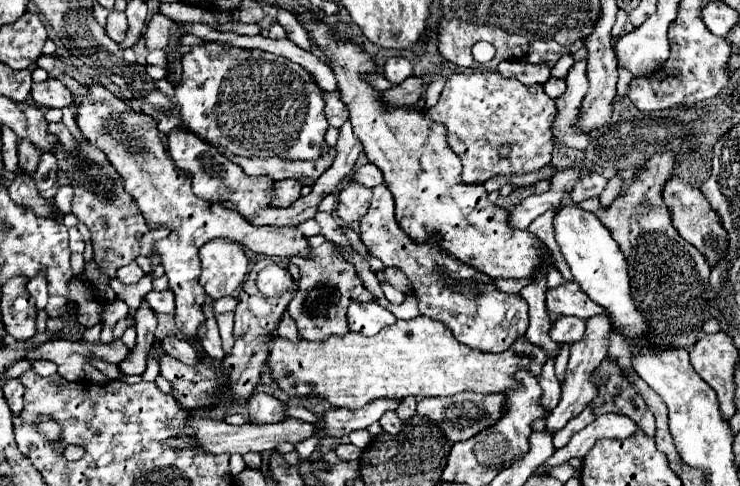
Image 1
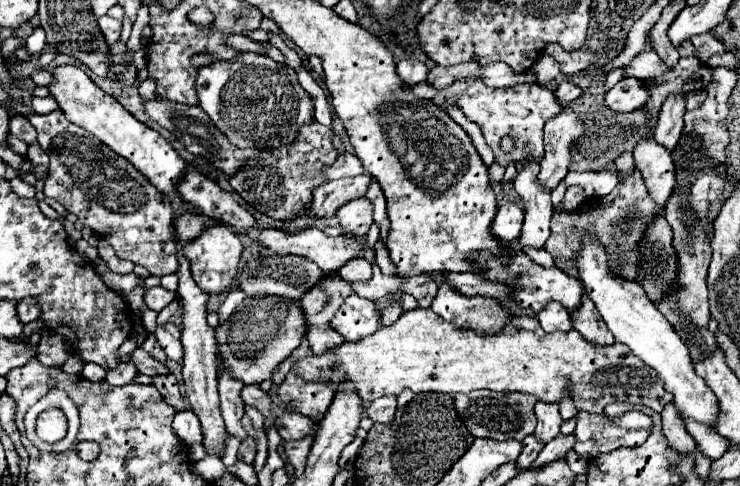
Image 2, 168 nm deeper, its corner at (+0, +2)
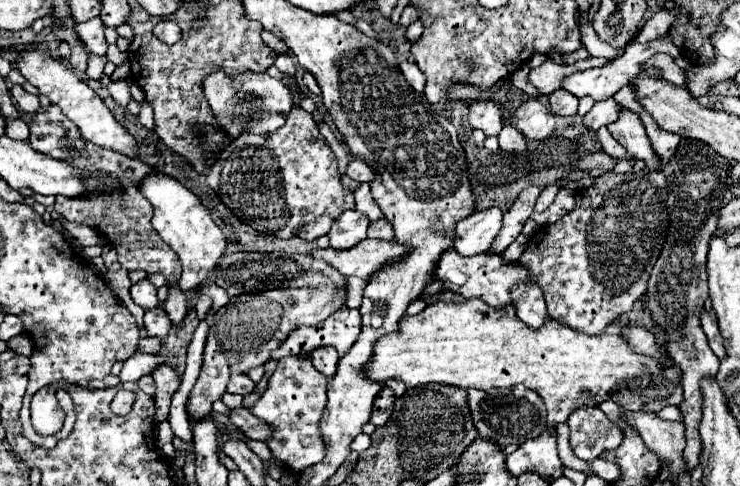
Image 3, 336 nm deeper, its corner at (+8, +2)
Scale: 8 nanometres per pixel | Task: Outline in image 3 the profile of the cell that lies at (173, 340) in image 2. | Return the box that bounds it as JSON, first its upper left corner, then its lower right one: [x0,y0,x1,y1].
[144,305,172,339]

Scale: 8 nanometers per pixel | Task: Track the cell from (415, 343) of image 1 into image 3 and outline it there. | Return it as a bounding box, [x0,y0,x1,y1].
[364,301,684,431]

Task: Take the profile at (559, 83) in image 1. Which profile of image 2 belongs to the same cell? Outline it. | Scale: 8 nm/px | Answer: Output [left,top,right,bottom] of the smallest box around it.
[554,81,582,105]

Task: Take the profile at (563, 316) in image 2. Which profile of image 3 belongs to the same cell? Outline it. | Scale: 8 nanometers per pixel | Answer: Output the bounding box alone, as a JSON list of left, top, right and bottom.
[510,283,548,327]

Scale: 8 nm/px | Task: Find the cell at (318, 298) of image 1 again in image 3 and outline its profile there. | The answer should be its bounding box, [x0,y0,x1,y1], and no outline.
[312,347,340,377]

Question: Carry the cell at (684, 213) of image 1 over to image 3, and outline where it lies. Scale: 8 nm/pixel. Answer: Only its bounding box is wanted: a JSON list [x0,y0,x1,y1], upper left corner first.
[608,107,660,169]

